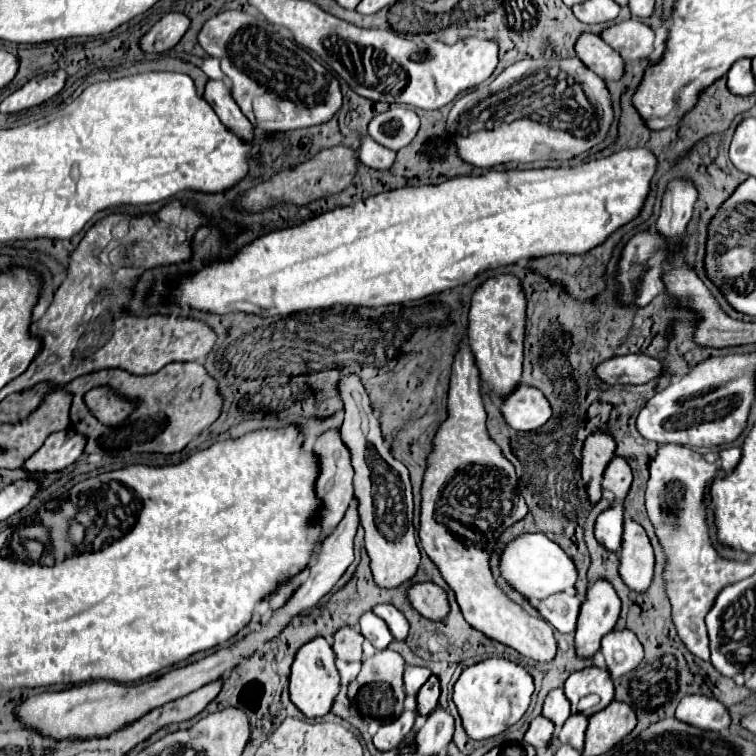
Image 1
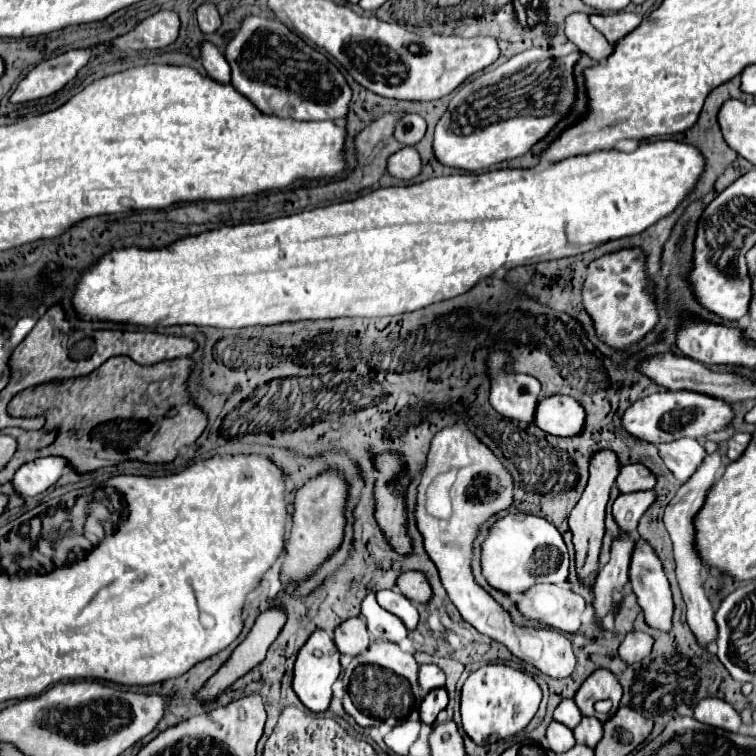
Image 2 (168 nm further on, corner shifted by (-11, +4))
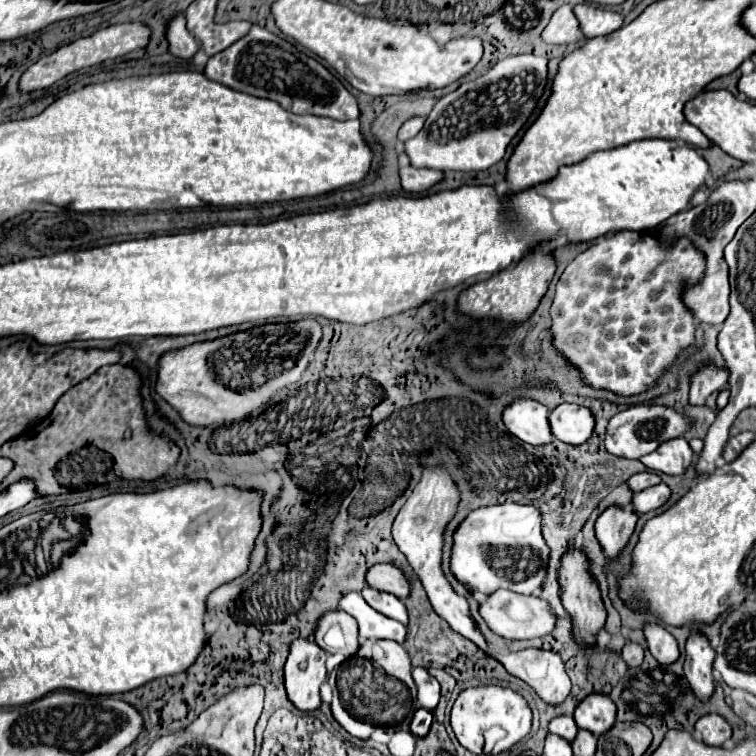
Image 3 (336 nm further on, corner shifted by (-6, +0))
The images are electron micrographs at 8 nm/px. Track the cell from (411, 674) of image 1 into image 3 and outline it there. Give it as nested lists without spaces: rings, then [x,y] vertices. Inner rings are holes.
[[[423,667],[413,669],[413,679],[415,679],[417,689],[419,689],[419,695],[417,695],[419,705],[433,711],[439,703],[439,683],[437,683],[437,679],[431,677],[427,673],[427,669],[423,669]]]

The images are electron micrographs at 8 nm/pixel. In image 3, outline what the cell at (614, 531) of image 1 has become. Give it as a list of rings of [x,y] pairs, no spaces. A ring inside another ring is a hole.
[[[659,483],[655,487],[649,487],[649,489],[641,491],[641,493],[637,493],[635,499],[633,499],[635,513],[641,515],[641,513],[649,513],[649,511],[659,509],[661,505],[667,503],[669,495],[671,495],[671,489],[665,483]]]

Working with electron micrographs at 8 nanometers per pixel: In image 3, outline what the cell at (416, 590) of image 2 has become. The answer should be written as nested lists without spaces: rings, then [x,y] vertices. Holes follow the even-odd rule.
[[[377,563],[371,565],[365,573],[365,581],[369,587],[375,587],[379,591],[387,591],[393,593],[399,599],[405,599],[409,595],[409,583],[403,577],[403,573],[389,565],[389,563]]]

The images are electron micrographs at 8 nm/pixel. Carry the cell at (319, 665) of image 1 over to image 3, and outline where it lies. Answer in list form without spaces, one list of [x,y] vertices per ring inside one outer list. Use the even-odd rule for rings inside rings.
[[[295,639],[285,663],[285,691],[299,711],[315,711],[321,705],[319,687],[327,677],[327,653],[313,641]]]

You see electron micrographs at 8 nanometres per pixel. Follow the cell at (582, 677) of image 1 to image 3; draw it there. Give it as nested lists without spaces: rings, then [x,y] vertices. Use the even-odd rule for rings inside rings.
[[[589,695],[583,705],[575,709],[575,723],[579,729],[587,729],[593,735],[603,735],[615,723],[615,705],[605,695]]]

